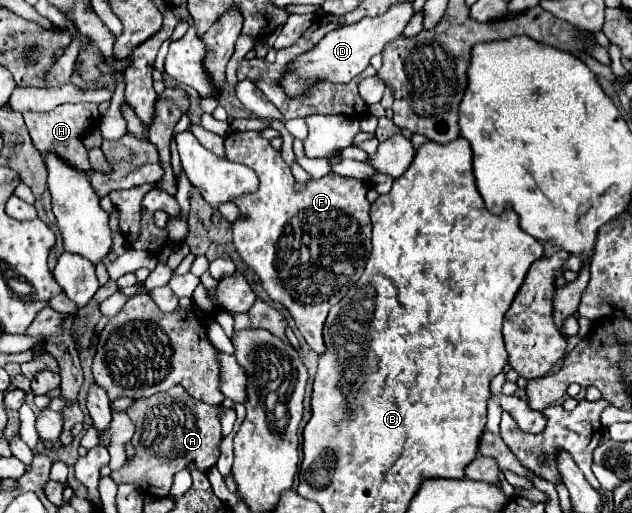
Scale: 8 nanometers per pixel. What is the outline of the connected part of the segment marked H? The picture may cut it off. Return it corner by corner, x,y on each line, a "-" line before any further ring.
80,102
80,104
62,104
50,112
26,112
24,114
28,132
32,136
32,144
34,148
42,154
42,158
48,156
48,152
56,154
60,160
64,160
66,164
70,164
72,168
80,170
80,172
92,172
90,160
88,160
88,152
82,144
82,134
86,134
88,130
96,128
100,122
100,114
98,114
98,104
90,104
90,102

